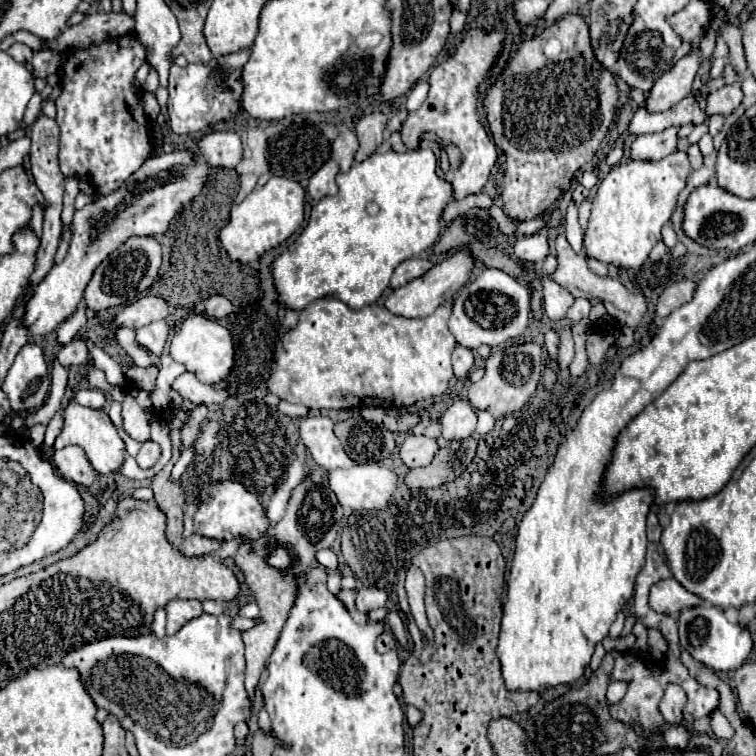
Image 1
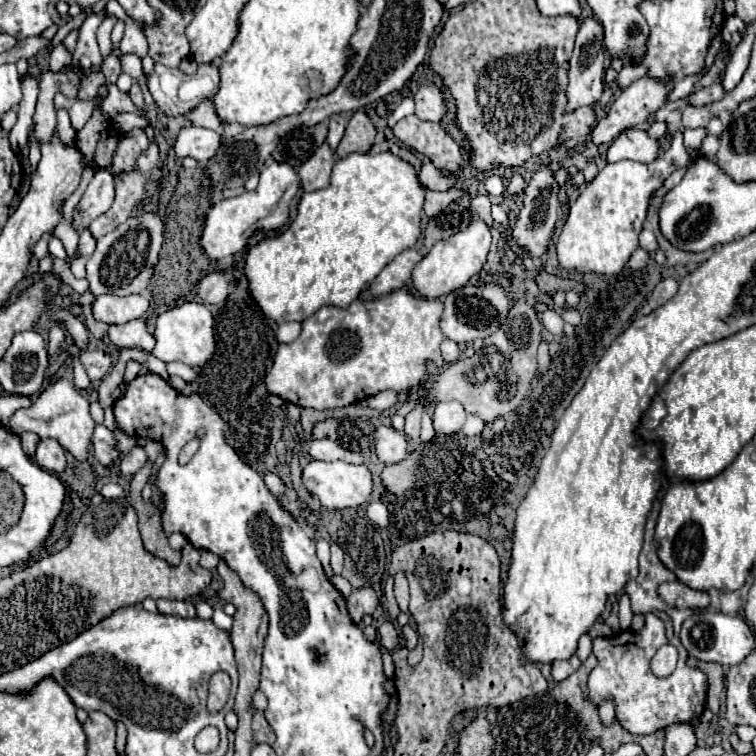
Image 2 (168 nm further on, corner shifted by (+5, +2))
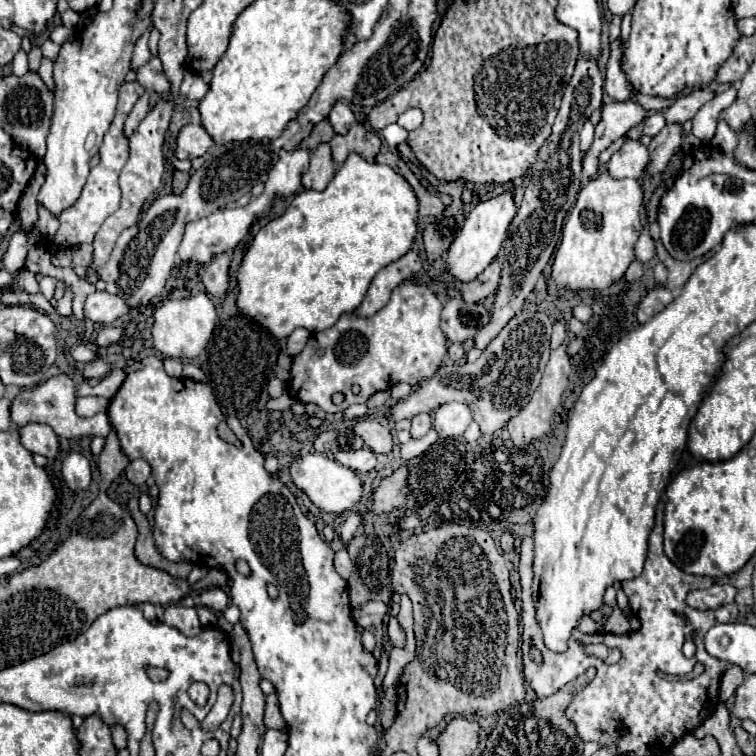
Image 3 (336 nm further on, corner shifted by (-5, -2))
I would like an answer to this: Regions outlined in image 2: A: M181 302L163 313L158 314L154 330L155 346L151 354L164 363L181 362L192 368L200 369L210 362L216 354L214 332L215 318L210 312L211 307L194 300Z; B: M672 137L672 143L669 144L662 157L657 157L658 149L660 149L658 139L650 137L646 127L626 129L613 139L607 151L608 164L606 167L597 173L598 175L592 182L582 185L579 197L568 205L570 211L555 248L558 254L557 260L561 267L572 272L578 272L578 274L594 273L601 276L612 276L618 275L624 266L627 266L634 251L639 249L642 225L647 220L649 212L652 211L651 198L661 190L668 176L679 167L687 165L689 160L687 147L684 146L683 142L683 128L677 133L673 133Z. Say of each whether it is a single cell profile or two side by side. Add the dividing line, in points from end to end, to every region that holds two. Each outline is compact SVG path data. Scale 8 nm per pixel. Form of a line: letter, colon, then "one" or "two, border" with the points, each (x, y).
A: one
B: two, border (657, 157), (648, 163), (629, 159), (608, 163)

